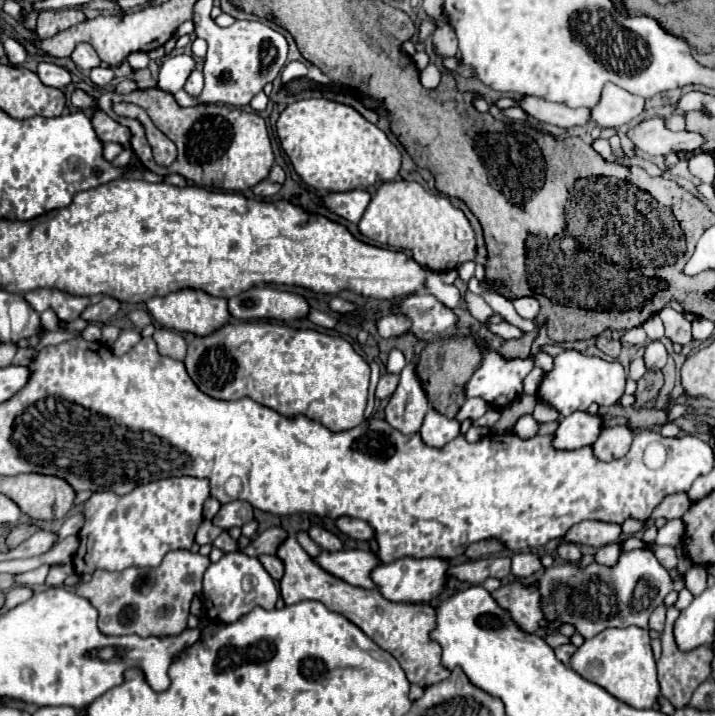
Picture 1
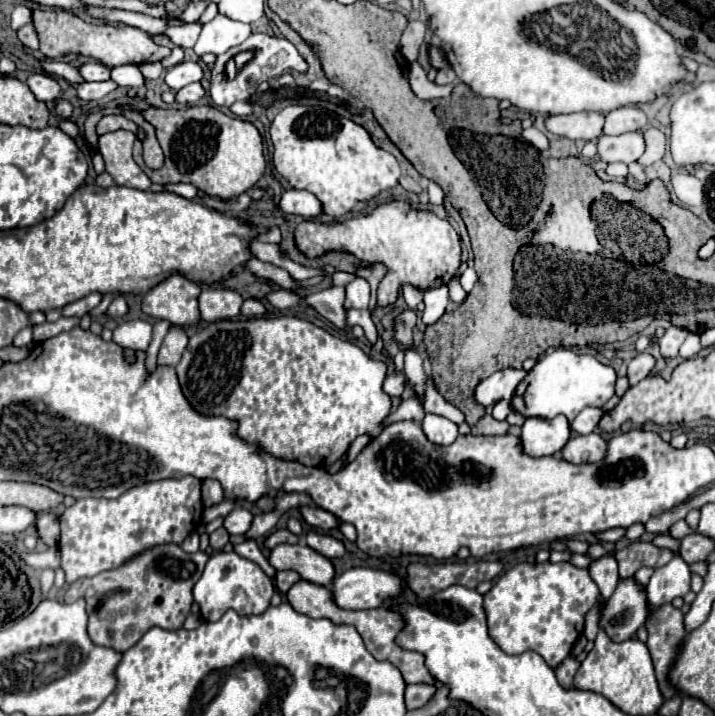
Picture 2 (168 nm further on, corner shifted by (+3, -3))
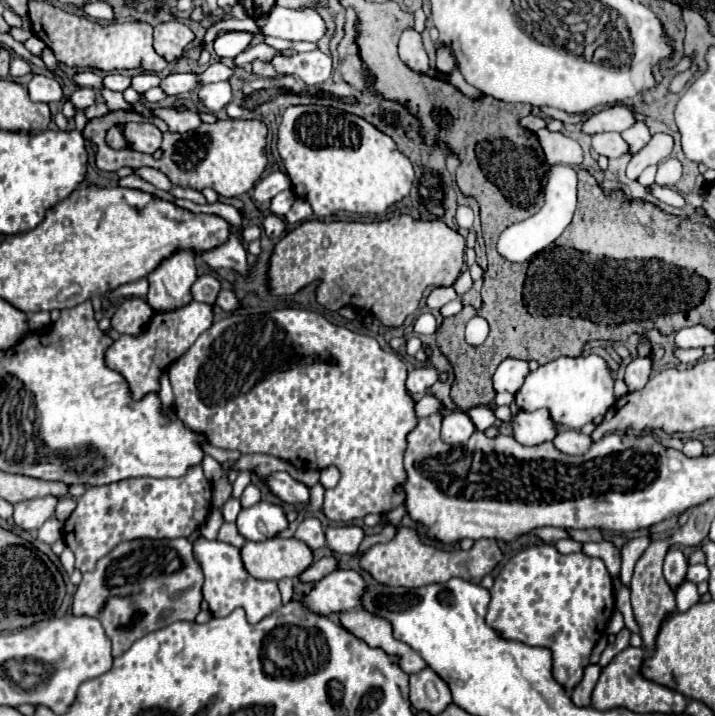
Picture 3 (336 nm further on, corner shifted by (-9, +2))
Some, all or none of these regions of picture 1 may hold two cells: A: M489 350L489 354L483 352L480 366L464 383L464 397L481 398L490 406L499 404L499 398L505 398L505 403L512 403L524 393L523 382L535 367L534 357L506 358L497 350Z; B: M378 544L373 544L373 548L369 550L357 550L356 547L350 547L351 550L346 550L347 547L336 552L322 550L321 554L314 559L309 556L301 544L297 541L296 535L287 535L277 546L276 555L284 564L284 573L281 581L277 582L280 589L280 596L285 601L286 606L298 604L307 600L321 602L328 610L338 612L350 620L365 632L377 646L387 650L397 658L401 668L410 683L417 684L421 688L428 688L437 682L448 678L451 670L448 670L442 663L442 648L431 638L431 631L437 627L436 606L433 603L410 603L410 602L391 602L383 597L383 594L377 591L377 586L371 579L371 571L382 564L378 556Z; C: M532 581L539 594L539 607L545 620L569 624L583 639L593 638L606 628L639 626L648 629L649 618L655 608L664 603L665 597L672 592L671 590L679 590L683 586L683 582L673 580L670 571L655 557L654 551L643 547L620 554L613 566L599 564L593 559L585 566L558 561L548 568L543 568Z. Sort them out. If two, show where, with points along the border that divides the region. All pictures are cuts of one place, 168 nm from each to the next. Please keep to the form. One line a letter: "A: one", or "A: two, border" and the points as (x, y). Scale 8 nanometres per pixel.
A: one
B: two, border (313, 559), (329, 572), (352, 585), (376, 589)
C: one

